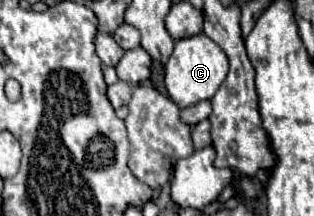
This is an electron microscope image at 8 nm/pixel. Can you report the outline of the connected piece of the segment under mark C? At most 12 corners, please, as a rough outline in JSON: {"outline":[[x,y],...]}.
{"outline":[[205,34],[175,42],[165,88],[179,108],[211,100],[227,54]]}

